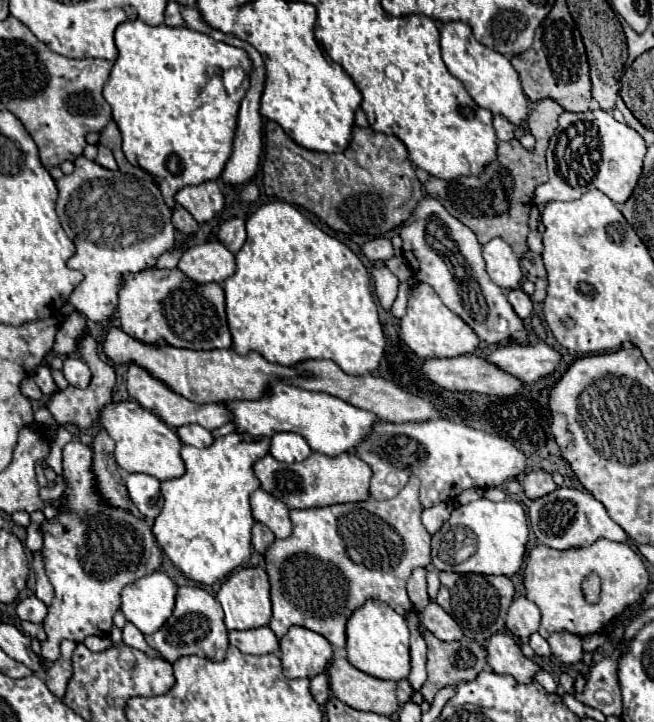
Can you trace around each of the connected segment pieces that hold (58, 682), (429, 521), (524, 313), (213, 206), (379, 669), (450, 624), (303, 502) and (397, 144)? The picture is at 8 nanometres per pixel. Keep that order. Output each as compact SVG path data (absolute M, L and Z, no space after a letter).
M63 641L61 643L61 657L47 667L45 683L47 683L49 691L53 695L57 695L59 699L65 697L69 675L73 675L73 667L69 667L69 659L71 659L73 649L75 649L75 643L73 641Z
M437 503L437 505L423 511L423 525L429 531L429 535L437 533L443 527L445 519L449 519L453 509L455 509L453 503Z
M513 289L507 293L507 301L511 303L513 311L517 313L519 319L527 319L533 311L533 303L531 303L531 297L527 293L523 293L521 289Z
M207 181L195 187L183 187L175 195L177 203L183 205L199 223L211 221L225 205L225 197L217 183Z
M369 599L359 607L347 623L347 659L359 671L389 681L407 679L411 671L409 659L409 629L405 617L395 613L387 603Z
M431 601L421 611L421 625L425 629L429 629L439 641L459 641L459 639L463 639L459 625L435 601Z
M267 453L263 459L255 463L255 473L261 481L261 487L273 497L281 499L289 509L313 509L337 503L359 503L369 497L371 467L355 453L343 453L339 457L311 453L311 457L307 457L301 463L281 463Z
M275 121L265 123L263 189L317 215L331 229L347 235L381 237L403 225L423 197L421 183L405 145L395 135L353 127L353 139L343 153L317 153L297 145Z

